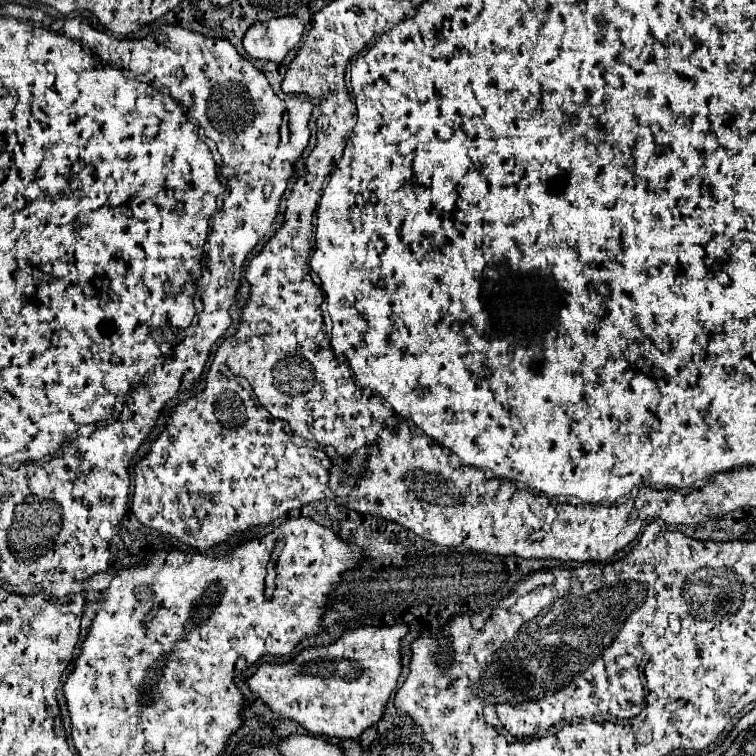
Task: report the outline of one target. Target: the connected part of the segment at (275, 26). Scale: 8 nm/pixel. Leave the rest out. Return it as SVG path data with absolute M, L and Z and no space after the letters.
M273 18L253 24L243 38L243 48L251 58L281 62L289 50L299 46L305 24L301 18Z

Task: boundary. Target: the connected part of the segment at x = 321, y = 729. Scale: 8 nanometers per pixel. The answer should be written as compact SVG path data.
M405 624L393 626L357 626L347 628L339 640L323 646L307 646L301 654L283 664L265 662L245 682L251 692L259 694L265 706L275 714L281 714L315 736L329 738L357 738L363 730L373 726L381 716L389 700L389 694L397 686L401 674L401 638L407 634Z

